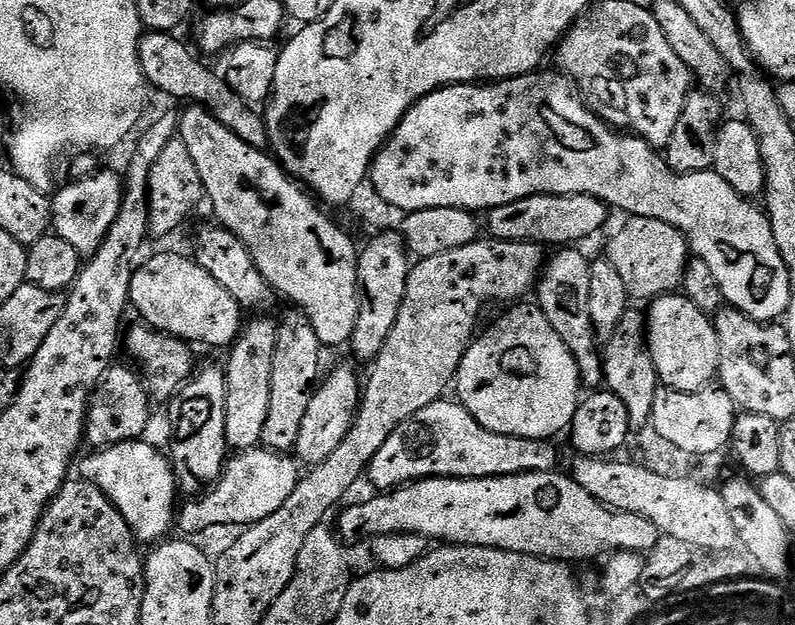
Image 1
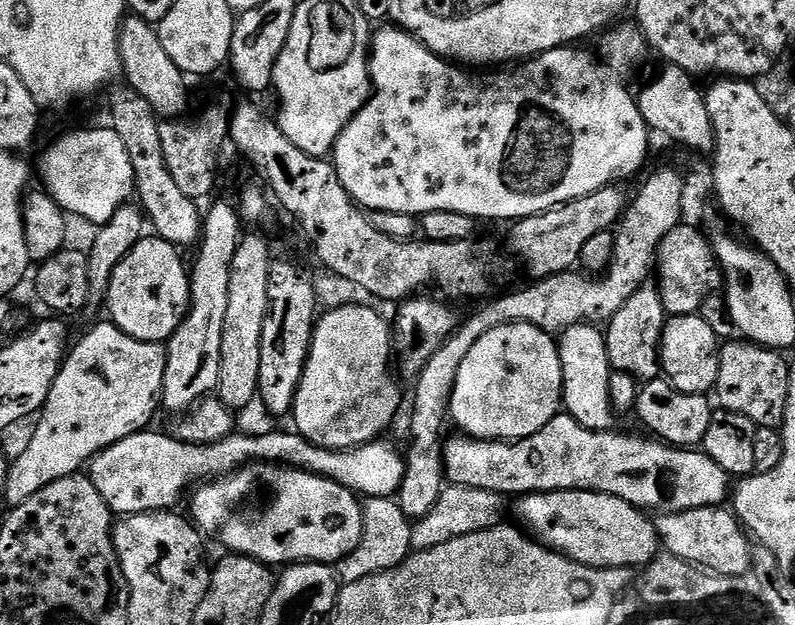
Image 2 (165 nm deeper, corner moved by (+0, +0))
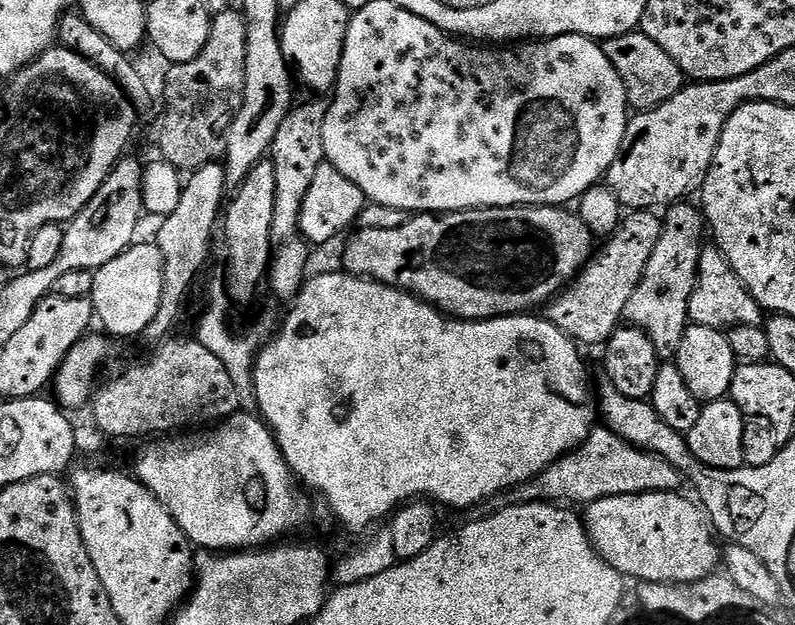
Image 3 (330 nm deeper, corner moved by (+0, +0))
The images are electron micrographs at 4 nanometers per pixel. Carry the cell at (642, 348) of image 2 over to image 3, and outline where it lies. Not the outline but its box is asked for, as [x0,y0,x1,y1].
[624,202,706,362]

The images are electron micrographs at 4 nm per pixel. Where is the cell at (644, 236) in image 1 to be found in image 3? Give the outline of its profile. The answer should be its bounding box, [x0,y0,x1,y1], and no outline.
[688,246,766,330]

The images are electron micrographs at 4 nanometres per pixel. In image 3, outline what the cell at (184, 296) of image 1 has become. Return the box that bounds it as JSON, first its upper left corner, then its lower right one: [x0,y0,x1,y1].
[90,243,162,337]

